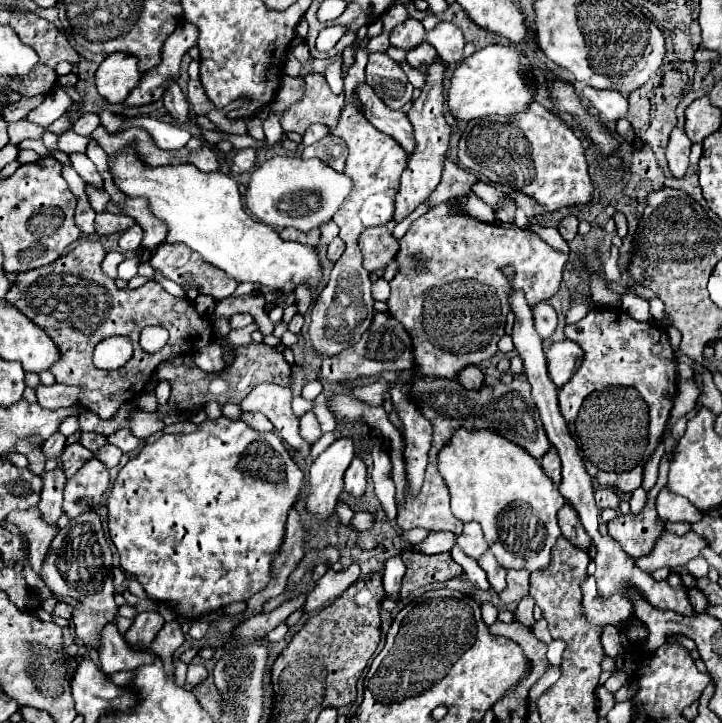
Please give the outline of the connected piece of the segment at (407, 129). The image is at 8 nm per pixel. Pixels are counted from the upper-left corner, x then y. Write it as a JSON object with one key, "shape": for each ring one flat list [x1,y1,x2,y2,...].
{"shape":[[367,82,357,84,355,92,363,104,367,120,373,122,381,132,389,134,397,144,401,144,405,152,411,152,415,146,415,140,413,140,413,130,407,114,403,110,395,112,389,106,383,106,379,96,371,86,367,86]]}

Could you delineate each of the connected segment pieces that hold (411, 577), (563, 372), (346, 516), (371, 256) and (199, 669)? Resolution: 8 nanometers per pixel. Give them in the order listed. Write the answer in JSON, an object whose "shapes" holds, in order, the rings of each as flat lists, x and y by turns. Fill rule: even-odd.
{"shapes":[[[405,552,405,582,415,582,415,588,425,586,427,582,443,582,451,576,459,576,463,570,457,562,453,562,451,554,423,554,423,552],[451,562,451,570,449,570]],[[571,340,555,342,547,352,549,376,557,388,561,388,583,364,583,350]],[[341,501,337,502,336,512,339,517,339,520,342,524,354,530,351,526,351,519,354,515,354,512,349,508,349,506]],[[375,226,359,236,359,248,363,254,363,268,377,272,385,268,399,250,399,240,385,226]],[[199,662,189,664,189,670,187,670,187,684,199,686,205,678,207,678,207,670,205,670,203,664,199,664]]]}

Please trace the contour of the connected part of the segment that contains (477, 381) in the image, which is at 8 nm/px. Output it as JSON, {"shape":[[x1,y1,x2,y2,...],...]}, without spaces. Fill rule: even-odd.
{"shape":[[469,366,463,376,457,380,465,390,479,390,485,386,485,374,477,366]]}

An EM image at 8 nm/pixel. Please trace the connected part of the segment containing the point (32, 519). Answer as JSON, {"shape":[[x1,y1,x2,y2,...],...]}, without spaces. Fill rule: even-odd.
{"shape":[[15,510,7,516,9,522,13,522,15,526,19,526,21,532,25,532,27,540,29,540,29,562,33,566,33,570,39,574,39,566,47,554,47,548,53,540,53,536,59,532,59,528,55,524,47,524,43,520,43,516,39,514,39,510]]}

